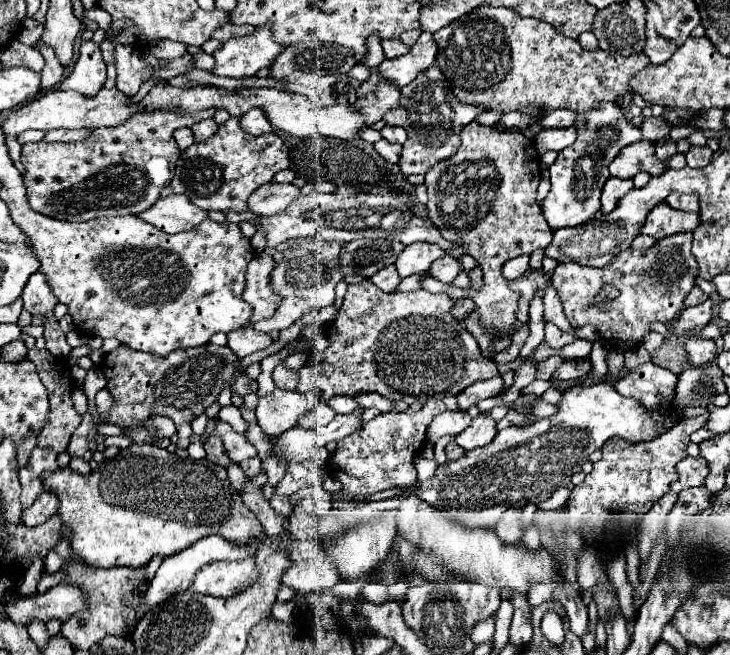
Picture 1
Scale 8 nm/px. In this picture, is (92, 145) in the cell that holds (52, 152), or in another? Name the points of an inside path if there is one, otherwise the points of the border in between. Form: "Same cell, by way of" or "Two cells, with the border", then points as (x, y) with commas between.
Same cell, by way of (74, 153)

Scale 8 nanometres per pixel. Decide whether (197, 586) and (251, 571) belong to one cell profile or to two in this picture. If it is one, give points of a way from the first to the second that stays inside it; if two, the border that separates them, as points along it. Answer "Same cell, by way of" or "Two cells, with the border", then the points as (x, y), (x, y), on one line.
Same cell, by way of (204, 580)

